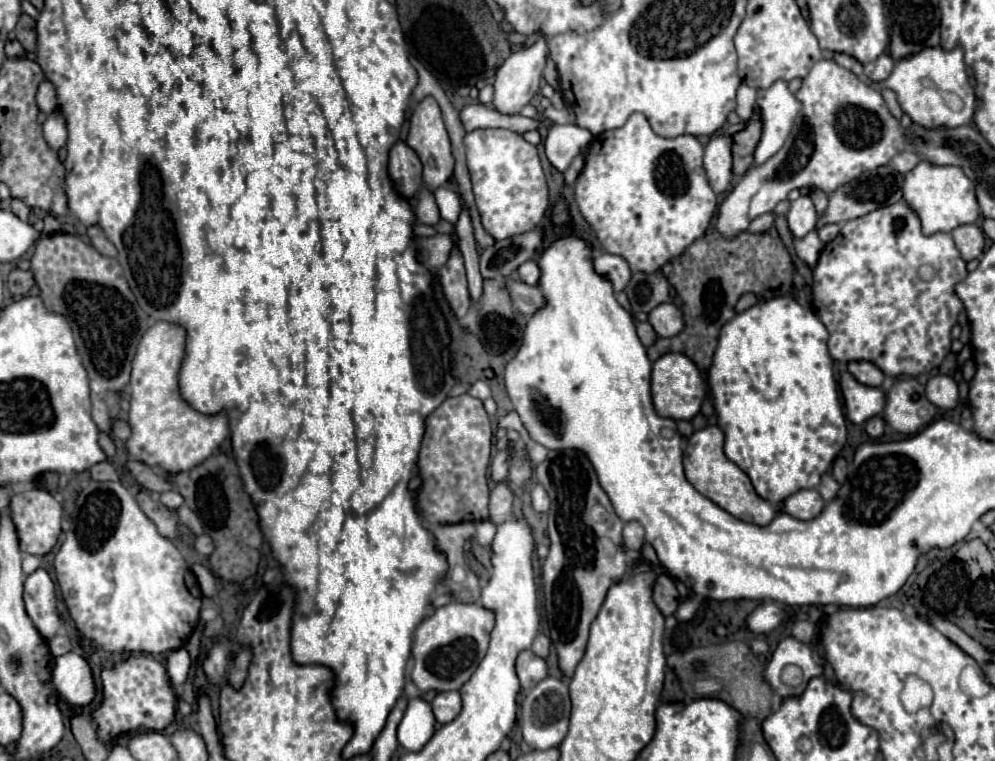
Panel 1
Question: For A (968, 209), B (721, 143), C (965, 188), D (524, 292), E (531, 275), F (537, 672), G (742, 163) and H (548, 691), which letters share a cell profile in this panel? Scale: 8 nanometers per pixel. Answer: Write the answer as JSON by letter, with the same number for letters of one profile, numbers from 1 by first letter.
{"A":1,"B":2,"C":1,"D":3,"E":4,"F":5,"G":6,"H":7}

